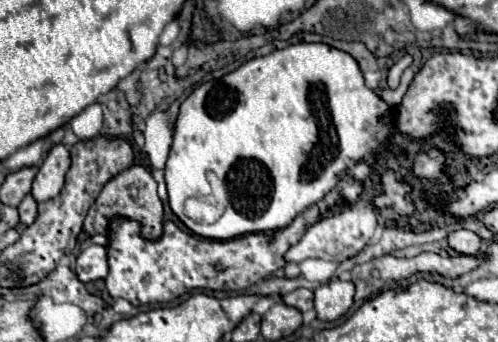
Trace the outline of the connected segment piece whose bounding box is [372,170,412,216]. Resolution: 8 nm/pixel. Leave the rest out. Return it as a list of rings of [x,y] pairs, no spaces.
[[[392,170],[382,176],[382,194],[372,200],[376,208],[392,206],[400,216],[408,216],[412,212],[412,204],[408,202],[408,186],[396,178]]]

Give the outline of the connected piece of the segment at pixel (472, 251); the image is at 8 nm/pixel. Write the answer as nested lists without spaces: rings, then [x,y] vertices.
[[[462,228],[462,230],[454,230],[448,234],[448,246],[458,254],[476,256],[476,254],[480,254],[482,240],[474,232]]]

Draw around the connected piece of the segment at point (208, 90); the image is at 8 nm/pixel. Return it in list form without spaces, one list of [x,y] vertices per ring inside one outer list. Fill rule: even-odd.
[[[294,44],[284,50],[248,60],[238,70],[226,74],[220,82],[198,86],[180,106],[174,126],[170,156],[164,166],[164,180],[172,212],[198,236],[212,240],[230,240],[250,232],[268,232],[286,228],[308,206],[322,200],[358,160],[378,148],[392,130],[390,106],[364,84],[356,60],[326,44]],[[214,172],[226,182],[230,202],[238,216],[218,218],[214,224],[190,222],[184,214],[186,198],[200,196],[204,174]]]

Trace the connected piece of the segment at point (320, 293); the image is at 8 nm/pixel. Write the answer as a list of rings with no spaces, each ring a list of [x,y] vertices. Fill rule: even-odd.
[[[330,280],[314,290],[314,310],[318,320],[334,322],[352,306],[354,284],[344,280]]]

